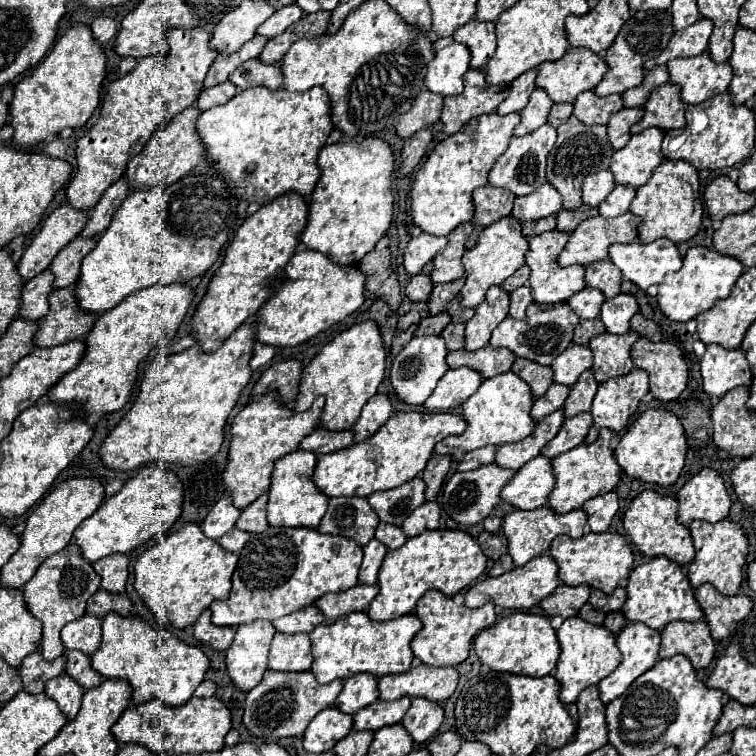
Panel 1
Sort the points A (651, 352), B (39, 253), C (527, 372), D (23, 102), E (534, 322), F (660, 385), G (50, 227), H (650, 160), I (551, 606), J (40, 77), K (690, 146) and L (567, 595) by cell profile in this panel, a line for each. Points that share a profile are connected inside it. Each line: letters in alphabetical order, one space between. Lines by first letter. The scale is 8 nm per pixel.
A F
B G
C
D J
E
H
I L
K

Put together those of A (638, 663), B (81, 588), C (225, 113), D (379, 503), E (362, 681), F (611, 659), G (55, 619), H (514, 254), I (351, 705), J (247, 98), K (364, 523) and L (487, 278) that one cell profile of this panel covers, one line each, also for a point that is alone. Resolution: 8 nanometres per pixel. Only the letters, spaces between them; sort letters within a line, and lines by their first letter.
A
B G
C J
D
E I
F
H L
K

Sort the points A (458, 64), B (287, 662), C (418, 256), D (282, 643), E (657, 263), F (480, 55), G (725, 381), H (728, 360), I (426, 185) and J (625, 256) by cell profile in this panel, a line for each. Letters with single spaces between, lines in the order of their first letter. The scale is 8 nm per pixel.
A
B D
C
E J
F
G H
I

